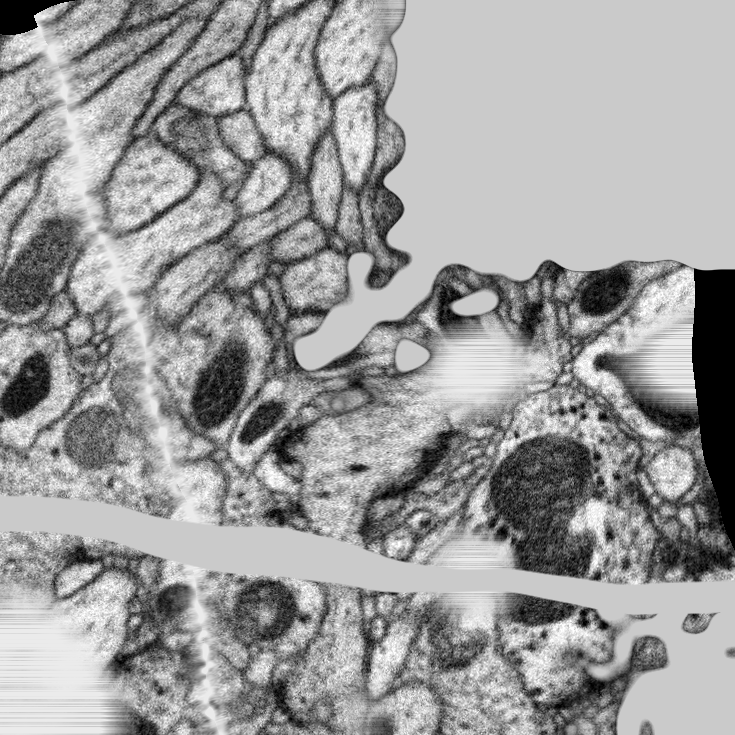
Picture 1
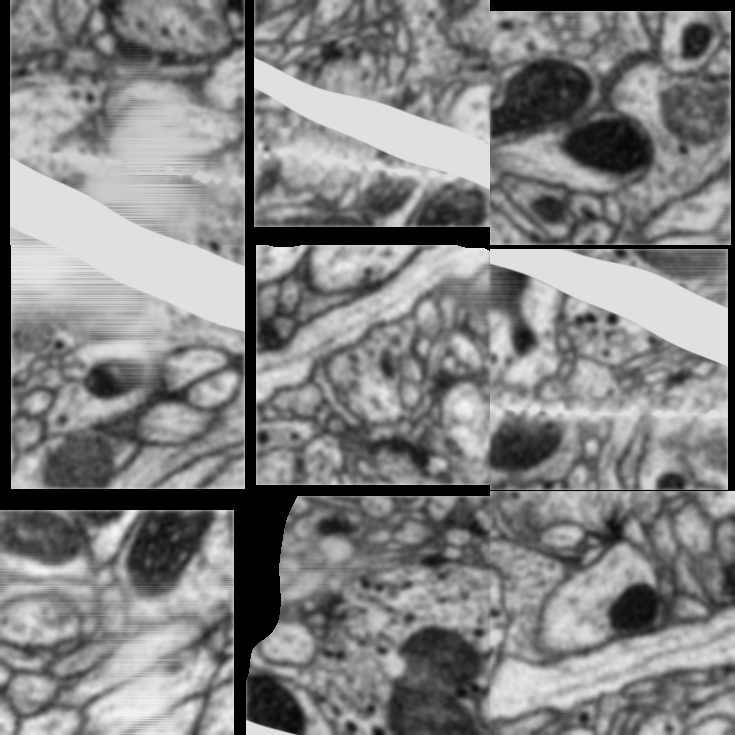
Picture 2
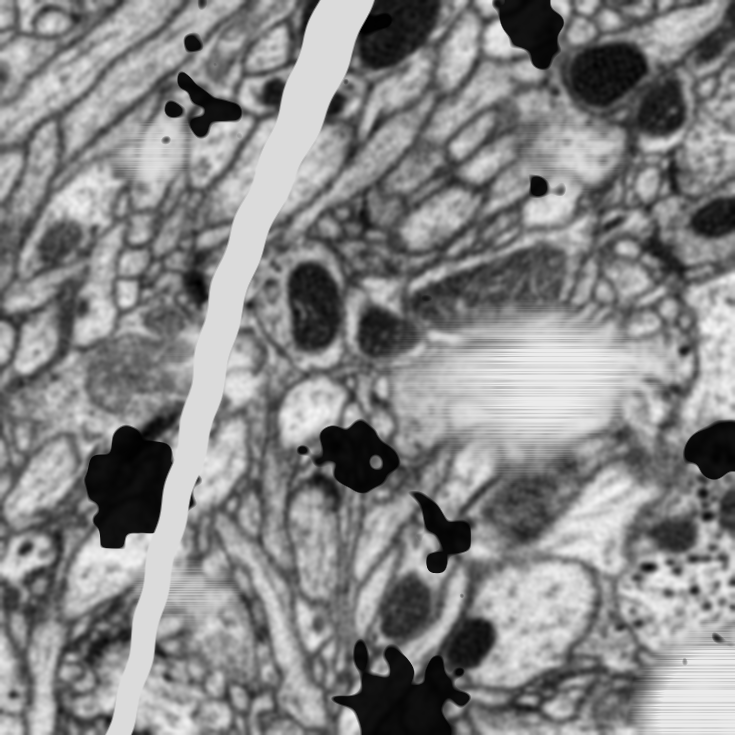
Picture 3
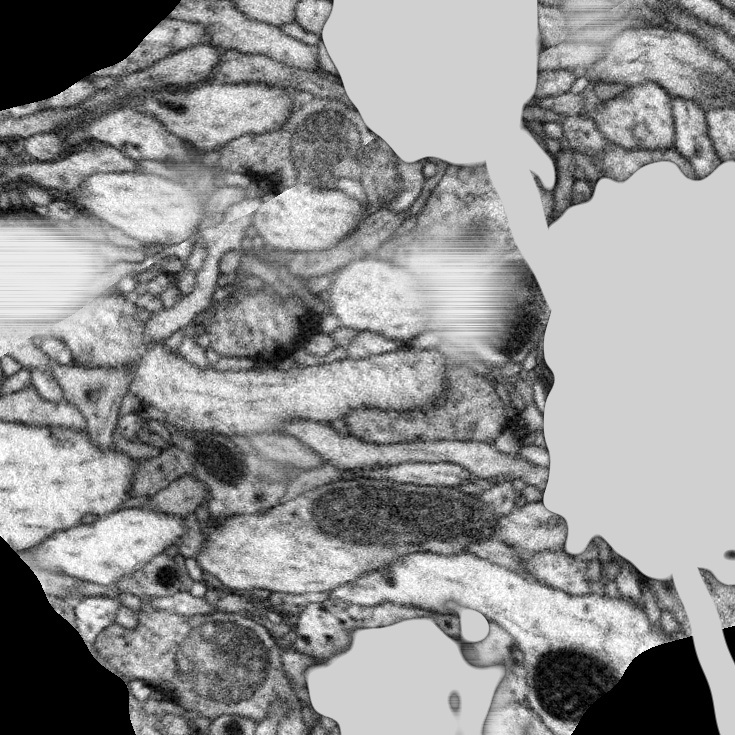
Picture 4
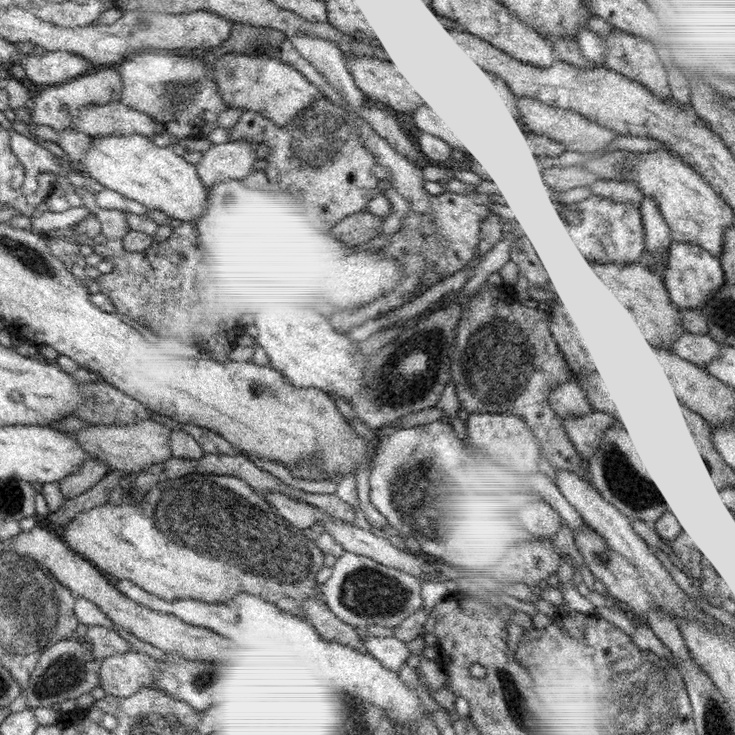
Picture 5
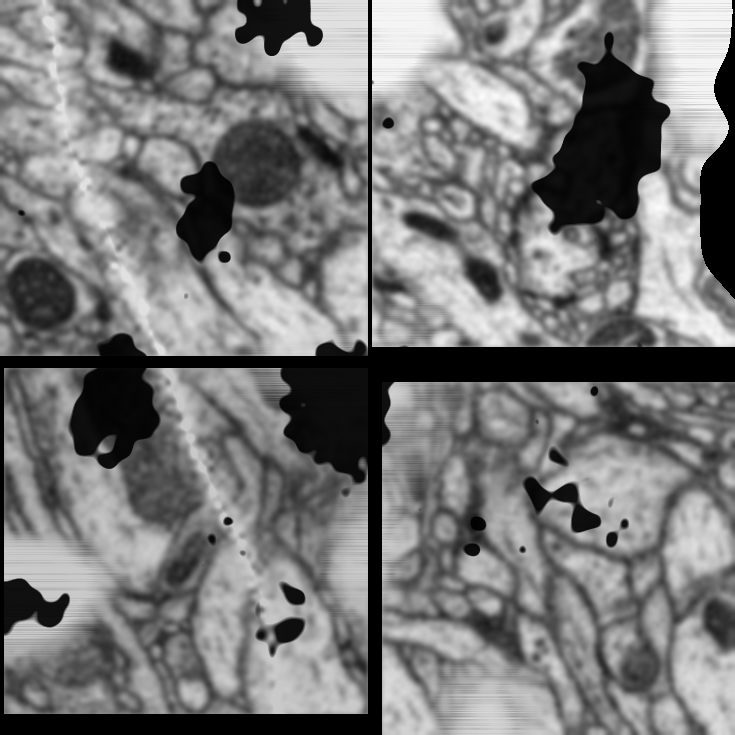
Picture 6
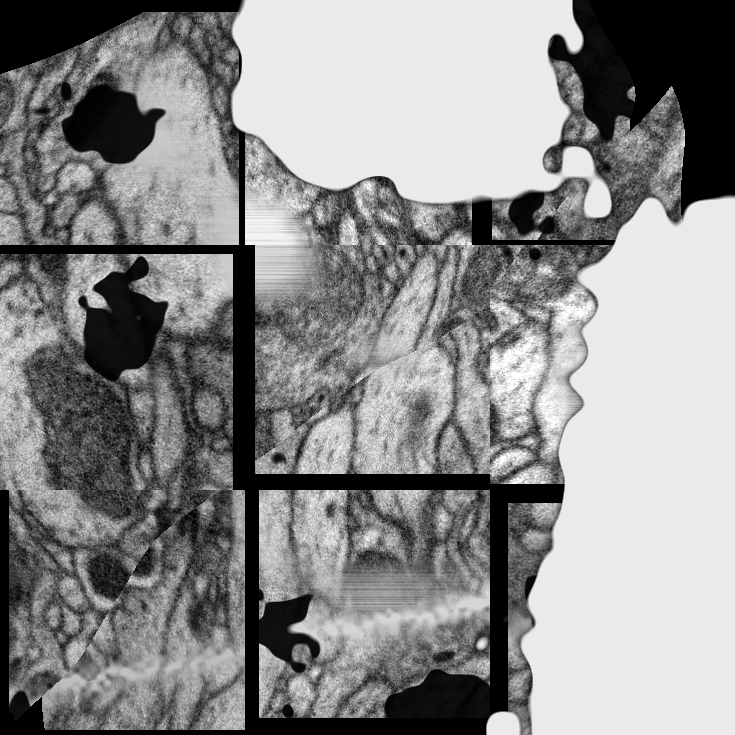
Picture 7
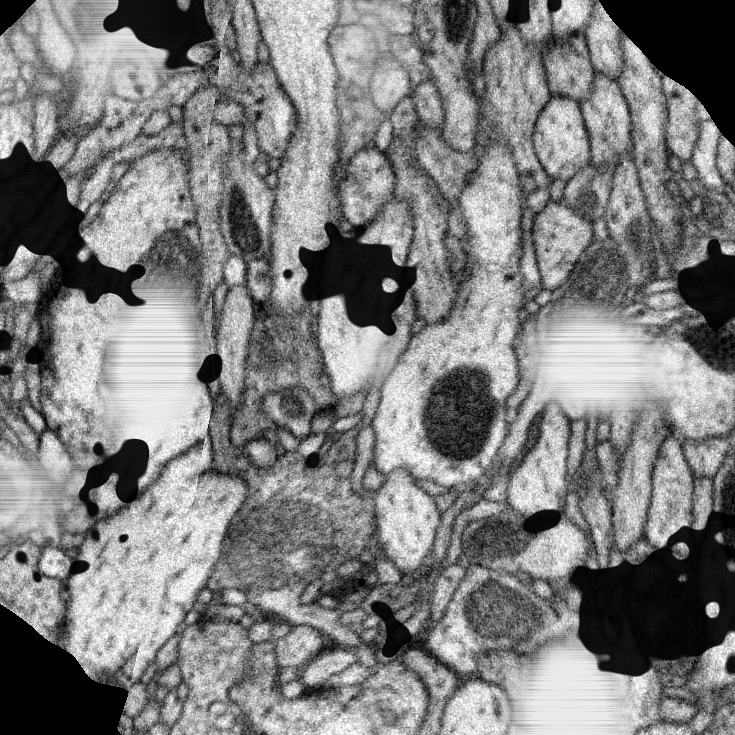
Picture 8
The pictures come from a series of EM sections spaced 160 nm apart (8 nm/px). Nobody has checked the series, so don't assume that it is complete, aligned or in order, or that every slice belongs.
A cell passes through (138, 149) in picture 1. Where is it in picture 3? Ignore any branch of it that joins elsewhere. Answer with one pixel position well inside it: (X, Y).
(216, 132)

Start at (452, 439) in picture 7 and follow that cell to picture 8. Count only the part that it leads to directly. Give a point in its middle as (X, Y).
(528, 354)

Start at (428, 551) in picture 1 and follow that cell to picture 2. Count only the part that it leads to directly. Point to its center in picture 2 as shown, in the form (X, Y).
(268, 29)

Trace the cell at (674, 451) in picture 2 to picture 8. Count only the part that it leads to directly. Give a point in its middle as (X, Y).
(390, 86)

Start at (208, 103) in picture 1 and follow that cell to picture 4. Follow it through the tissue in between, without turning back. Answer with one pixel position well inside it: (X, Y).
(733, 133)

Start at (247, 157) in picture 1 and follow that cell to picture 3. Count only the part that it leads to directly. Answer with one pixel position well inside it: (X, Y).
(340, 98)

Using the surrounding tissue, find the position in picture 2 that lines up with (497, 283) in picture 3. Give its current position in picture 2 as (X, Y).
(714, 462)

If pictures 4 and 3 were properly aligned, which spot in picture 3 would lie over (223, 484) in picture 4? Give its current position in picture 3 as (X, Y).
(430, 614)

